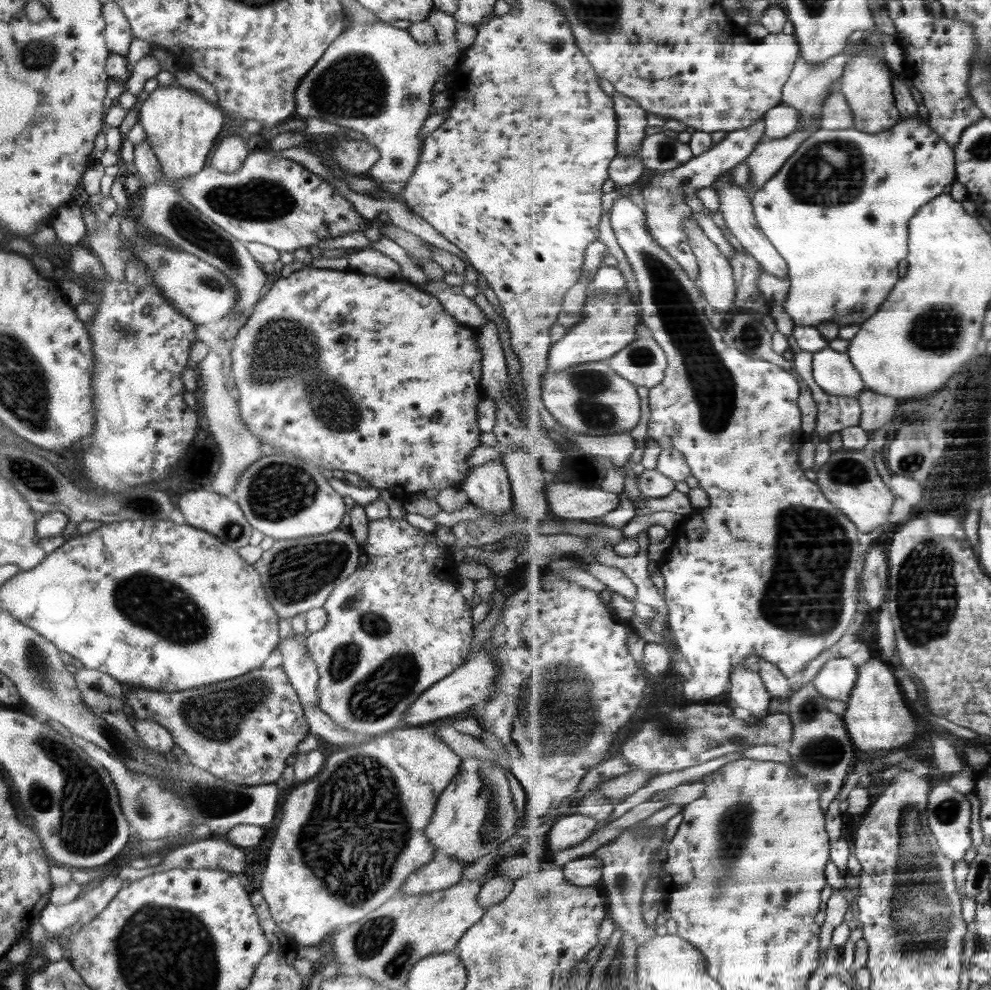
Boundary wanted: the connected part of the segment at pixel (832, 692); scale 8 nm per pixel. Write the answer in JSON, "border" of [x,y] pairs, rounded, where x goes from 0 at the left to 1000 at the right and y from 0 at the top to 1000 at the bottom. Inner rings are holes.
{"border":[[[857,664],[838,668],[823,683],[820,690],[828,701],[857,712],[862,694],[868,684],[868,675]]]}

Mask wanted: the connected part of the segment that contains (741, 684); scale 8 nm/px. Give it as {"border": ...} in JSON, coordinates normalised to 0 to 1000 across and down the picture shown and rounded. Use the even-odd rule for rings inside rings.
{"border":[[[741,673],[735,703],[737,709],[755,716],[766,728],[773,727],[779,721],[777,715],[781,704],[776,700],[768,679],[761,679],[757,673]]]}

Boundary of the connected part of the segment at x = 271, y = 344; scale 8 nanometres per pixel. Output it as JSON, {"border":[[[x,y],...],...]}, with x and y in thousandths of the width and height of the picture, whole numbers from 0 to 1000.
{"border":[[[309,269],[305,273],[301,273],[291,278],[290,280],[283,279],[282,282],[272,291],[271,295],[264,299],[260,305],[255,309],[254,317],[248,323],[248,327],[242,330],[242,333],[238,336],[233,346],[233,359],[234,359],[234,375],[233,379],[236,380],[237,398],[240,404],[240,413],[242,414],[242,423],[248,431],[260,444],[272,451],[276,451],[279,455],[289,455],[289,457],[295,457],[297,461],[305,463],[305,465],[311,465],[313,469],[317,471],[327,471],[331,475],[337,477],[347,476],[347,477],[358,477],[361,481],[364,481],[372,491],[379,492],[380,494],[390,494],[396,496],[399,501],[405,501],[406,499],[427,499],[433,493],[440,493],[446,495],[450,492],[464,491],[472,474],[474,474],[474,469],[472,469],[472,462],[476,460],[476,456],[484,449],[484,438],[485,434],[482,432],[481,422],[482,422],[482,405],[486,401],[487,393],[485,392],[485,382],[486,382],[486,358],[484,357],[484,349],[482,349],[482,343],[480,343],[479,332],[475,330],[470,330],[468,327],[460,324],[456,321],[448,310],[444,307],[444,304],[438,299],[434,298],[428,293],[424,292],[423,289],[419,289],[413,285],[404,282],[398,284],[391,281],[383,281],[381,279],[373,279],[372,277],[363,276],[360,273],[347,273],[341,274],[337,272],[327,272],[325,269],[322,271]]]}

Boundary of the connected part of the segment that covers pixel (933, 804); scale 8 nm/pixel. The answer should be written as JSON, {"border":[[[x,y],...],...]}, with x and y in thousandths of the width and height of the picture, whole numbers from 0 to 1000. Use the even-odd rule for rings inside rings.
{"border":[[[952,790],[941,795],[938,804],[938,832],[941,841],[947,846],[947,853],[951,864],[969,871],[976,867],[978,859],[983,855],[981,848],[981,810],[977,808],[975,801],[969,800],[958,790]]]}

